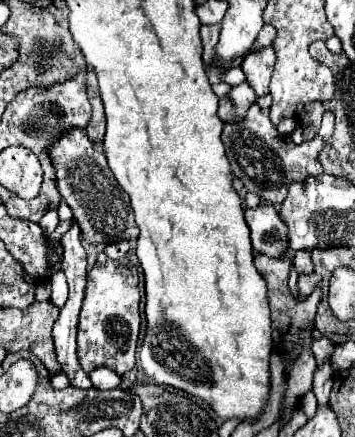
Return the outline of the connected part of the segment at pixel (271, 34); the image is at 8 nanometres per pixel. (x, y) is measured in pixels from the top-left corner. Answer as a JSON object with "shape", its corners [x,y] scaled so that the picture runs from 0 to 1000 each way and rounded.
{"shape":[[[741,57],[735,76],[730,76],[730,85],[718,89],[718,98],[713,98],[707,112],[730,112],[735,103],[763,103],[769,89],[775,89],[775,66],[769,66],[763,57]]]}

